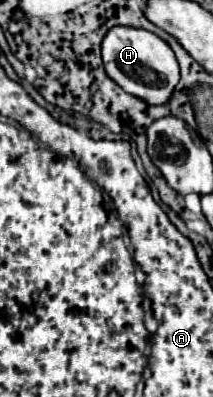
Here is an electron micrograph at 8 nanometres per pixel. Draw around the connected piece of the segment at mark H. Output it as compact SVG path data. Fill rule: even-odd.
M124 25L112 27L102 41L102 61L106 75L116 85L120 85L126 93L144 99L146 103L152 105L166 103L180 79L178 63L170 45L146 29L124 27Z

